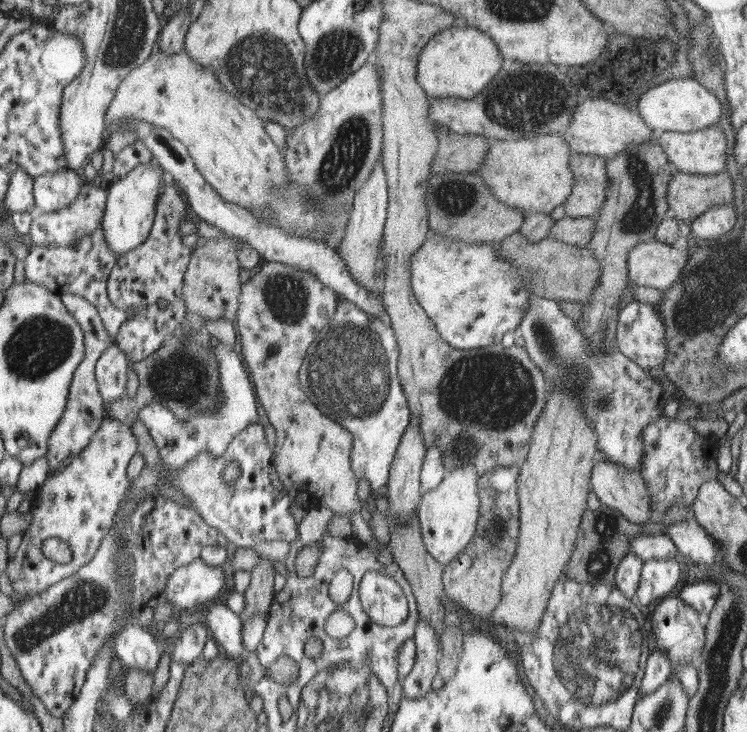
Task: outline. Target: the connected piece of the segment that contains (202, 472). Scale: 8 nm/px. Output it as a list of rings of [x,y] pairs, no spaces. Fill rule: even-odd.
[[[251,422],[229,444],[224,455],[216,458],[208,454],[196,455],[179,473],[170,471],[166,464],[163,469],[168,471],[169,482],[184,494],[206,524],[225,533],[226,540],[232,544],[252,547],[266,540],[290,543],[297,537],[298,524],[290,513],[292,500],[276,474],[275,462],[275,450],[266,443],[263,423]],[[234,461],[241,468],[241,474],[233,482],[224,482],[222,471]]]

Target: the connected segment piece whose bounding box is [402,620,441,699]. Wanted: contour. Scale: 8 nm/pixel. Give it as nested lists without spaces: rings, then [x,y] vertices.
[[[422,620],[422,622],[417,625],[416,633],[412,639],[416,646],[416,662],[414,662],[412,670],[402,679],[404,694],[411,699],[420,699],[421,696],[425,696],[428,690],[431,689],[432,680],[434,680],[434,676],[438,673],[437,664],[441,652],[441,646],[438,646],[437,632],[428,622]]]

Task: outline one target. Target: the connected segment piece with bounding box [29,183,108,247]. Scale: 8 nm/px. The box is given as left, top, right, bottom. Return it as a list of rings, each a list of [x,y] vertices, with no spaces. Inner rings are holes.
[[[91,183],[84,184],[76,199],[68,207],[52,212],[36,211],[31,222],[30,238],[36,247],[70,246],[84,236],[101,229],[103,214],[108,203],[107,190],[96,188]]]

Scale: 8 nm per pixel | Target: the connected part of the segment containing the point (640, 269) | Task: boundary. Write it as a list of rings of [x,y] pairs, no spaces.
[[[655,240],[646,241],[638,244],[633,251],[629,252],[628,277],[638,286],[650,286],[650,288],[663,291],[668,290],[680,280],[688,259],[688,250],[677,250],[672,245]]]

